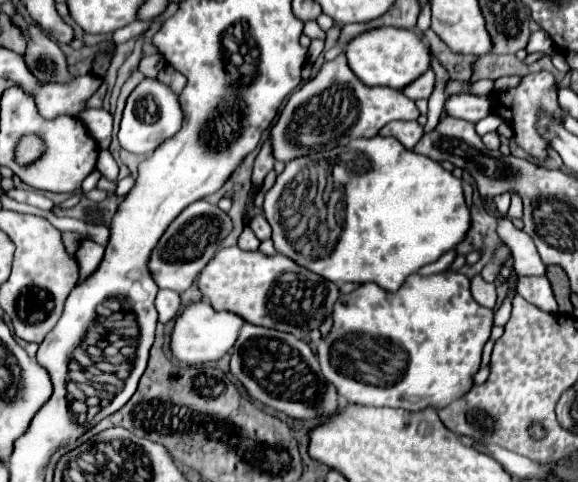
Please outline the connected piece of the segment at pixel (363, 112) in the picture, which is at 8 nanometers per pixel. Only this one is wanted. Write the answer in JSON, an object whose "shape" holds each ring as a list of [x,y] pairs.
{"shape":[[[344,54],[332,62],[324,62],[320,72],[302,88],[292,92],[280,118],[270,130],[274,160],[288,162],[314,150],[346,146],[356,138],[372,138],[392,120],[416,120],[420,116],[416,104],[400,90],[390,92],[386,86],[368,88],[350,70]]]}

